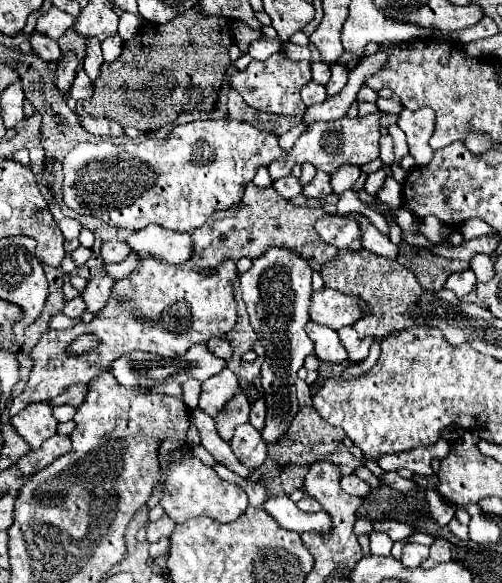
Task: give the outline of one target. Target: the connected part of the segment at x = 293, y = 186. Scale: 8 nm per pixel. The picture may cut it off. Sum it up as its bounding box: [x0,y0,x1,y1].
[273,175,303,199]

